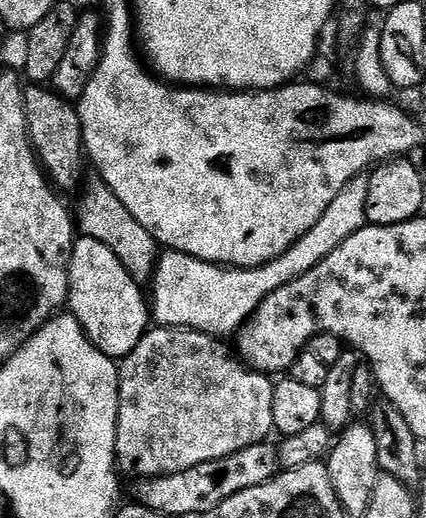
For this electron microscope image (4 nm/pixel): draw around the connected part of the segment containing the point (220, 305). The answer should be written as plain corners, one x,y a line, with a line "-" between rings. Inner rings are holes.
365,176
352,178
343,184
343,192
331,200
327,212
319,216
315,228
311,228
293,247
262,266
250,270
239,270
232,266
216,266
213,262
204,262
195,256
187,256
178,250
165,250
157,259
153,268
151,287
151,318
157,326
185,326
189,330
198,330
224,339
225,334
236,335
249,317
283,284
311,272
315,264
322,262
343,240
355,236
367,225
365,208
367,206
367,188
369,179

